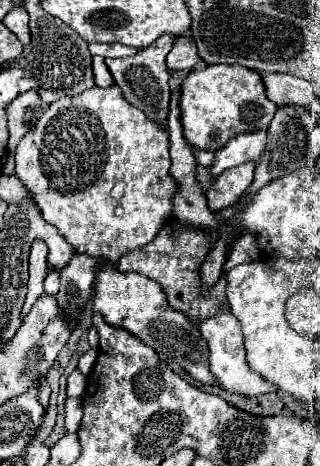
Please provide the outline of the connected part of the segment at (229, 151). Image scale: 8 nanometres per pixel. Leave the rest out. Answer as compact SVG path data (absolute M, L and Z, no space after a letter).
M248 132L248 134L238 134L232 140L228 140L226 146L222 146L220 150L214 152L214 160L208 166L212 178L220 176L224 170L238 166L242 162L258 162L260 152L264 150L264 140L266 140L266 132Z

